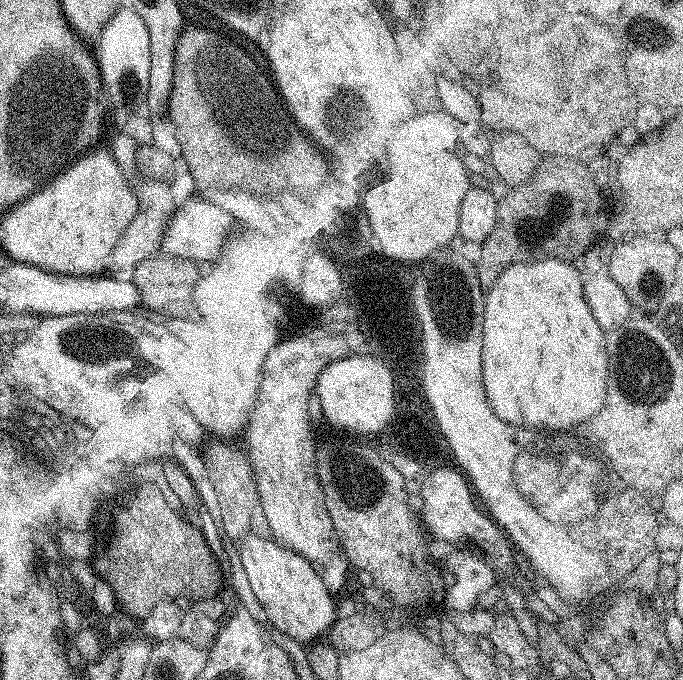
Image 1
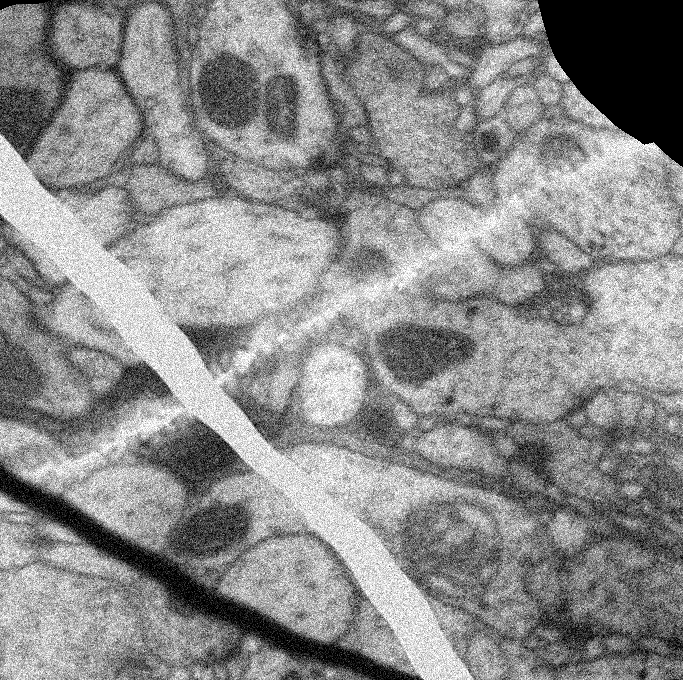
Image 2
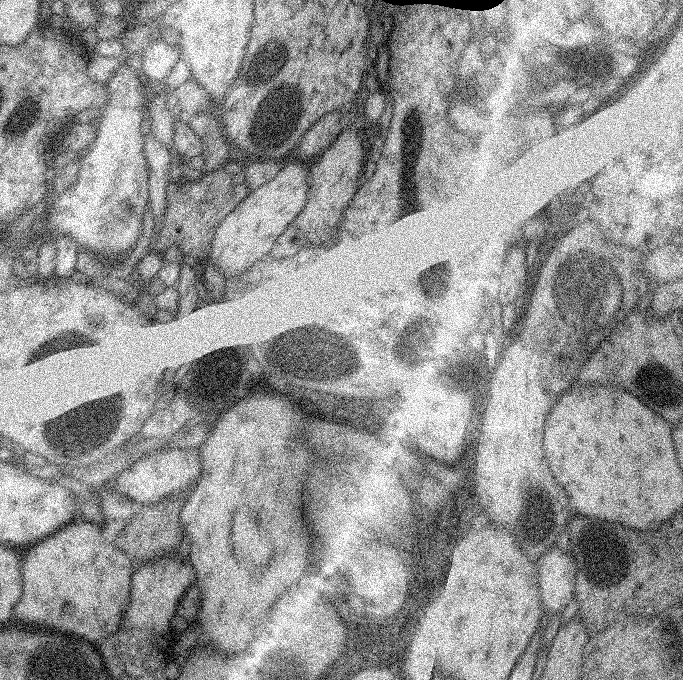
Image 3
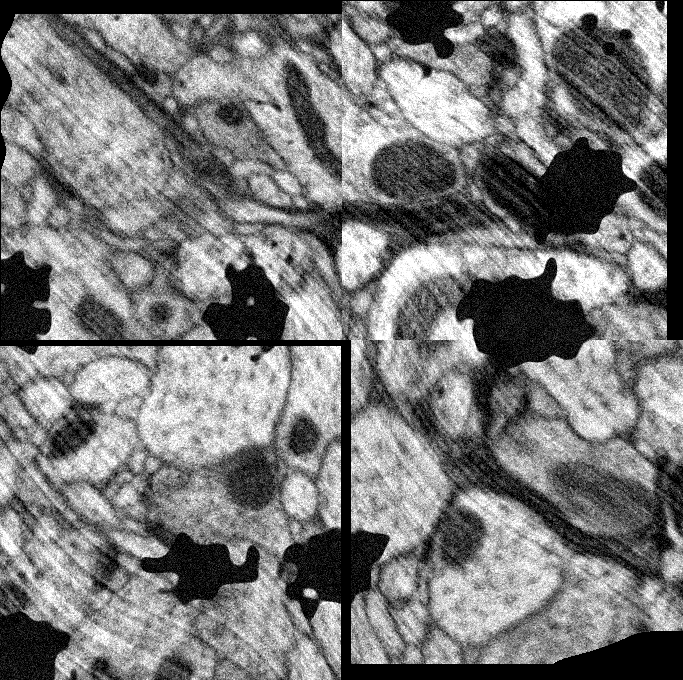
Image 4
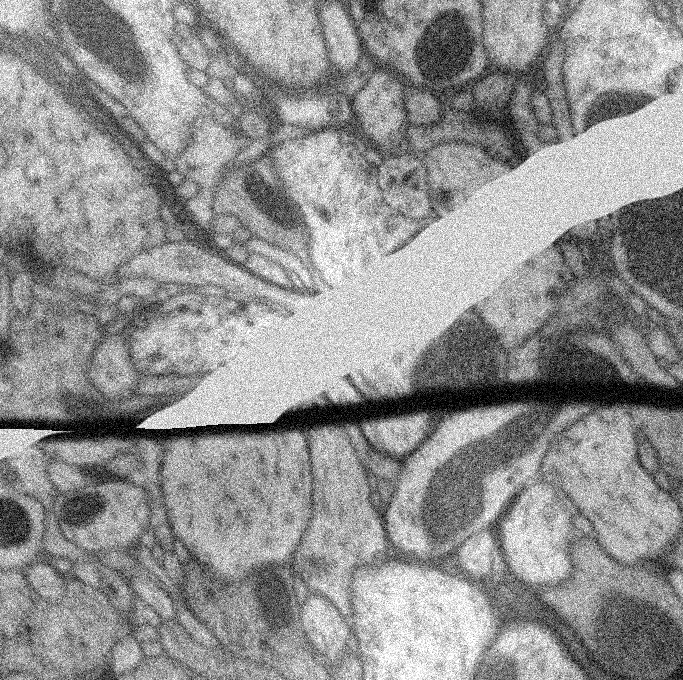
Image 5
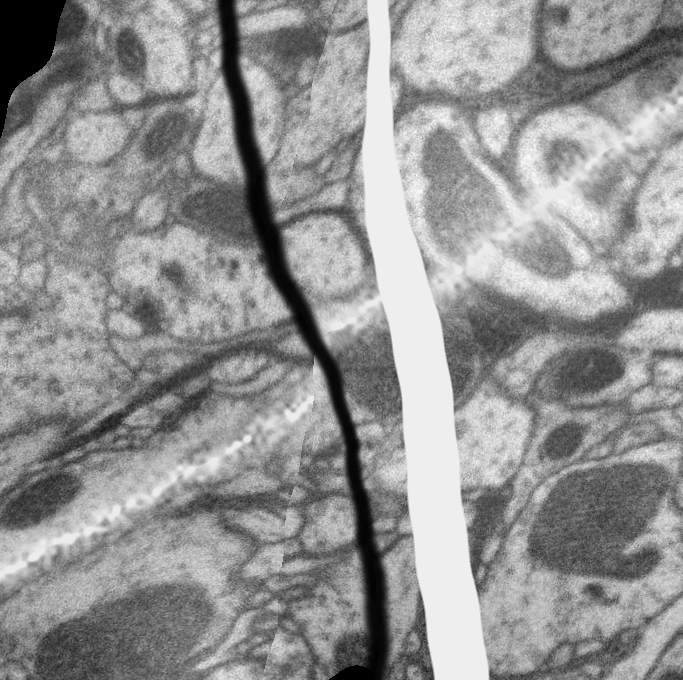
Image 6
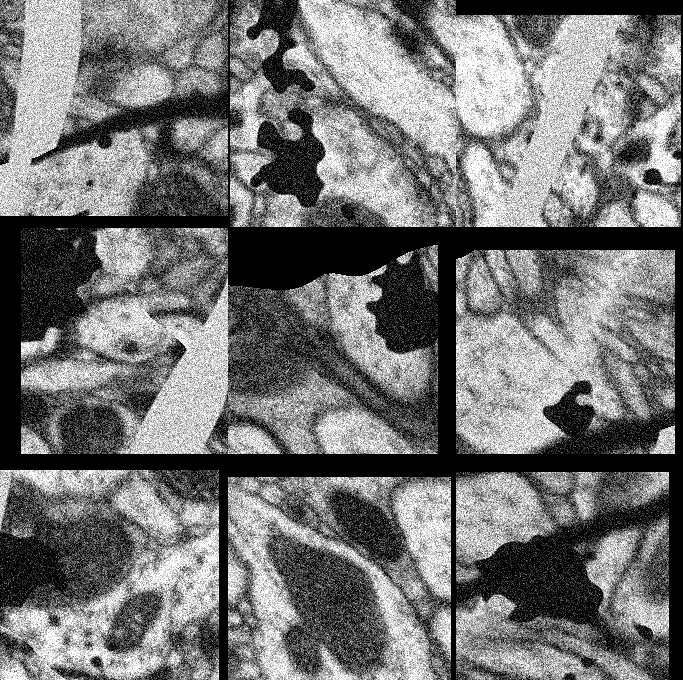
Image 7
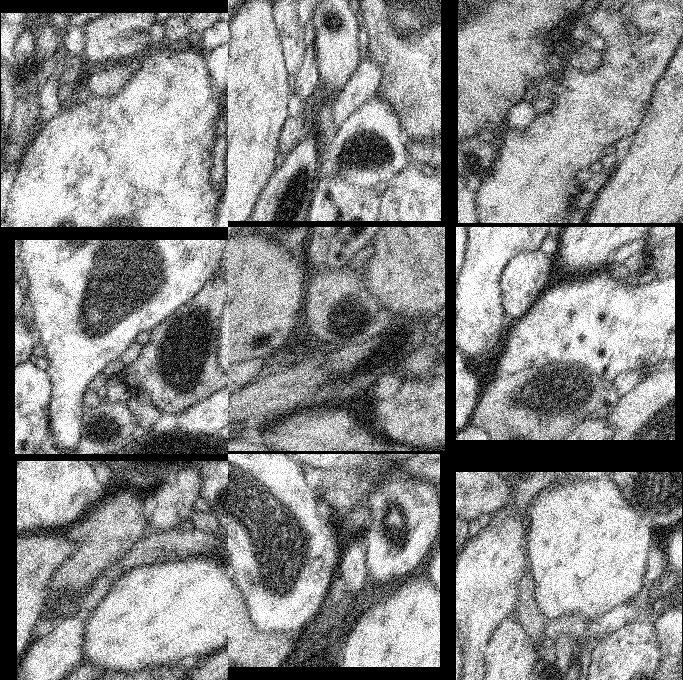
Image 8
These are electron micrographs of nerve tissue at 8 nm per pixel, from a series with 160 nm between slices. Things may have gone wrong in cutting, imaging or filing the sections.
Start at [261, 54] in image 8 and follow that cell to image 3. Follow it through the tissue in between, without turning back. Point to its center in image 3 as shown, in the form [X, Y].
[217, 16]

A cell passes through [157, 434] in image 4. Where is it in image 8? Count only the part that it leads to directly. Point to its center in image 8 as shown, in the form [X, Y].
[586, 545]

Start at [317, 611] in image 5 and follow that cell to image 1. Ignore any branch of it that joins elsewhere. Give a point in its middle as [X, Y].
[478, 218]

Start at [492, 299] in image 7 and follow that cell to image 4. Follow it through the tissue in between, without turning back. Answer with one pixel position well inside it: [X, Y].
[396, 581]

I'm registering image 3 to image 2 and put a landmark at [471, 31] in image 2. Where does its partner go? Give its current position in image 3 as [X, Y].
[103, 129]

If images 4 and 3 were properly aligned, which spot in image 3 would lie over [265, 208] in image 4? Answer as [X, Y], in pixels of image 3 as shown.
[520, 308]

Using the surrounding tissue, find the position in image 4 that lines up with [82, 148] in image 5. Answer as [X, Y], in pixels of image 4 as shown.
[96, 106]

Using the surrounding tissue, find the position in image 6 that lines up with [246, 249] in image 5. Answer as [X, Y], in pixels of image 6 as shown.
[209, 393]

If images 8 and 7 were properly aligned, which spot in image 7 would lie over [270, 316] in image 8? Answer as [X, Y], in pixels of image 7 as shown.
[486, 31]

